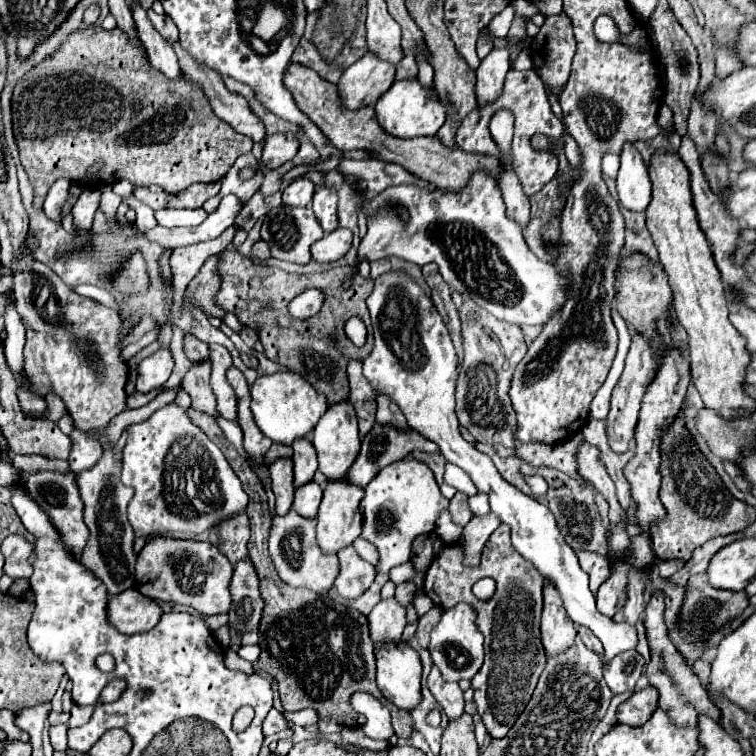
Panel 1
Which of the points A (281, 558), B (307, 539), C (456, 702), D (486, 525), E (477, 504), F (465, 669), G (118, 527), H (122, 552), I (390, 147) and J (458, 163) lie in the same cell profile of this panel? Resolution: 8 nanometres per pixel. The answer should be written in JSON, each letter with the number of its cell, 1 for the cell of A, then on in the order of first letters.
{"A":1,"B":1,"C":2,"D":3,"E":4,"F":5,"G":6,"H":6,"I":7,"J":7}

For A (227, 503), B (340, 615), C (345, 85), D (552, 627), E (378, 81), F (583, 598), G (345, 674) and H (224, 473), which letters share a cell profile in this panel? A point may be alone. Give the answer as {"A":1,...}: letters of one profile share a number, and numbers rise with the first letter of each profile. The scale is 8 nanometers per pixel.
{"A":1,"B":2,"C":3,"D":4,"E":3,"F":5,"G":2,"H":1}

